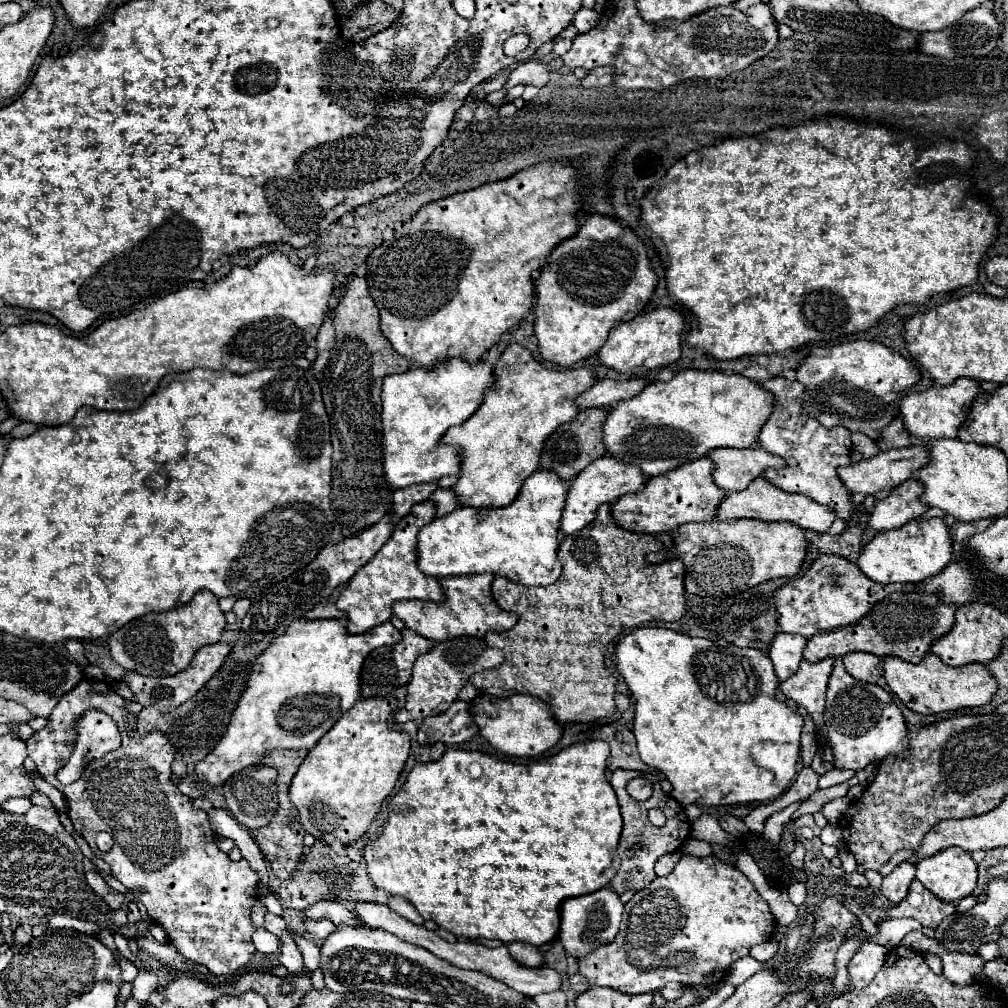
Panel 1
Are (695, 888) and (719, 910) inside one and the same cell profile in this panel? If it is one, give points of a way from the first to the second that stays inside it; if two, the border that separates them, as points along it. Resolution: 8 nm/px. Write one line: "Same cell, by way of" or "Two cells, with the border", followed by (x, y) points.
Same cell, by way of (717, 901)

